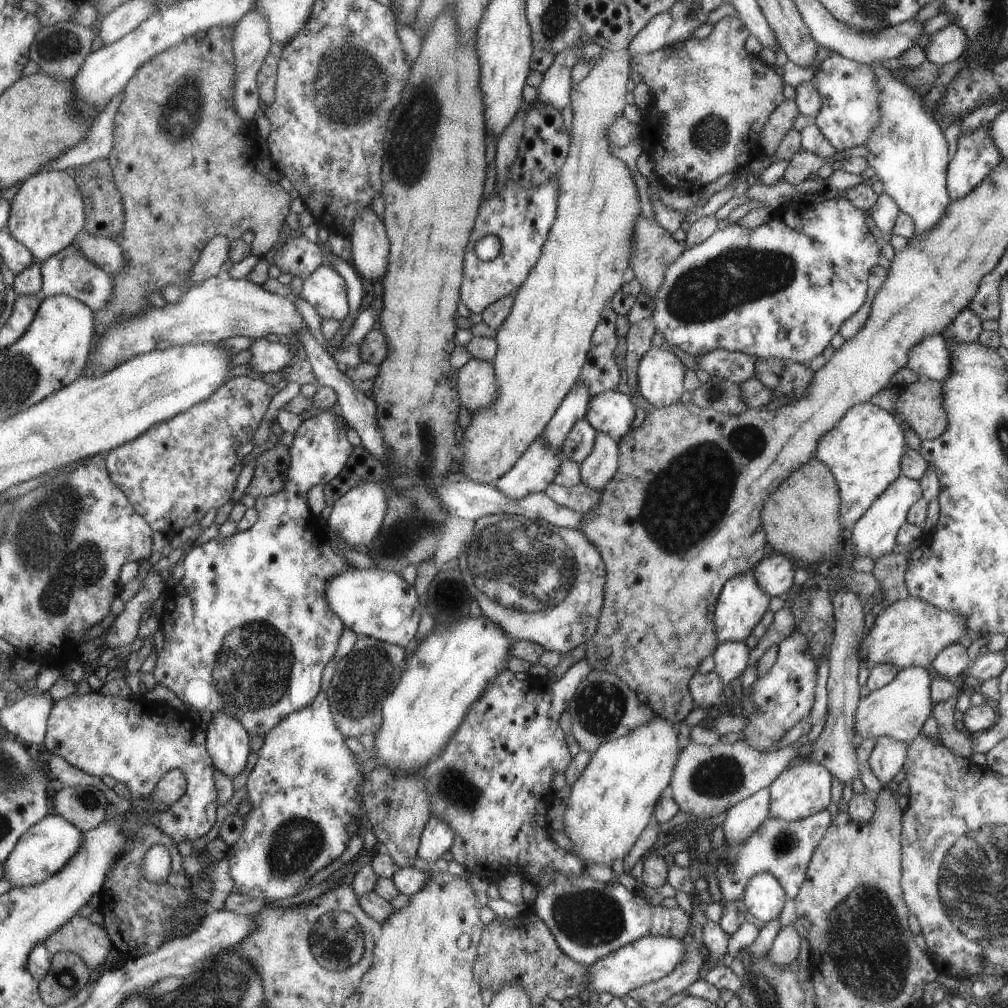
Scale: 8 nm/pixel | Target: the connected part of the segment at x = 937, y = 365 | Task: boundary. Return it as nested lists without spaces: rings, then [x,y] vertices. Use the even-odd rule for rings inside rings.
[[[941,335],[926,336],[908,352],[906,367],[917,376],[942,382],[950,371],[950,353]]]

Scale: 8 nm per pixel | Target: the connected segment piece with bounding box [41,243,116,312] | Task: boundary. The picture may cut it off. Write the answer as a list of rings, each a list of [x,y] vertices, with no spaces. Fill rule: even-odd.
[[[73,243],[55,256],[47,259],[42,266],[43,284],[41,293],[46,297],[69,295],[84,302],[95,312],[102,309],[112,297],[116,282],[104,268],[95,264],[84,255]]]

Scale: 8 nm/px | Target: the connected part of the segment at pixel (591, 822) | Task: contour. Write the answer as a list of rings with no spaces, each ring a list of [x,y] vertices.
[[[655,714],[619,738],[606,740],[591,753],[590,762],[570,786],[570,795],[565,800],[562,814],[563,832],[573,843],[574,855],[585,866],[586,862],[610,866],[611,860],[622,859],[627,854],[643,827],[648,825],[655,800],[672,779],[677,750],[677,736],[673,732],[671,721]]]

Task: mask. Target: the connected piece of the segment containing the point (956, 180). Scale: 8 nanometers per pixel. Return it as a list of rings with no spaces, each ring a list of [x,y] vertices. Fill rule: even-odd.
[[[988,124],[960,136],[957,150],[946,168],[951,200],[970,194],[1003,159],[988,135]]]

